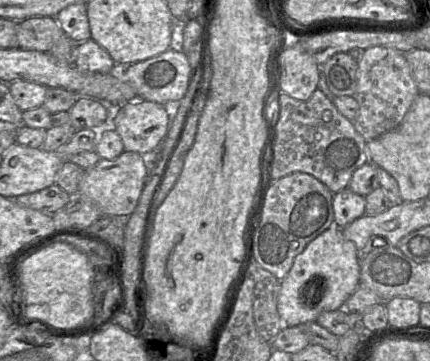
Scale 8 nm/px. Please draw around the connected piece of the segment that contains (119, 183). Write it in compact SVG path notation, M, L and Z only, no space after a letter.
M124 151L116 159L101 159L91 169L84 170L78 195L94 201L102 215L130 216L137 206L148 176L148 158L137 152Z

